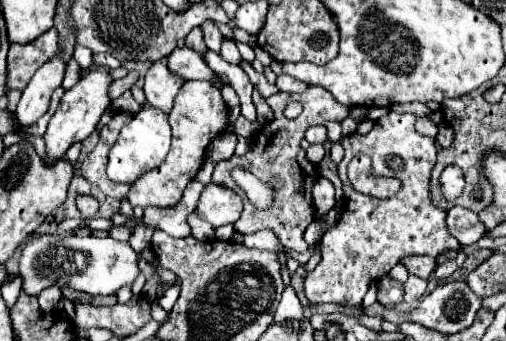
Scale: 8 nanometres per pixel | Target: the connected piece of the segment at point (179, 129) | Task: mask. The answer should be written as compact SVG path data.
M189 80L181 86L179 94L175 96L175 104L169 112L169 124L173 130L173 142L171 142L171 150L165 156L163 164L159 164L157 168L149 170L147 174L143 174L141 178L137 178L127 194L131 206L157 206L157 208L167 208L167 206L175 206L175 202L179 202L179 198L183 196L183 190L187 186L187 182L191 182L191 178L195 178L195 174L199 172L199 168L203 166L203 158L205 158L205 150L211 144L213 138L221 136L229 124L229 108L221 98L221 92L205 80Z

